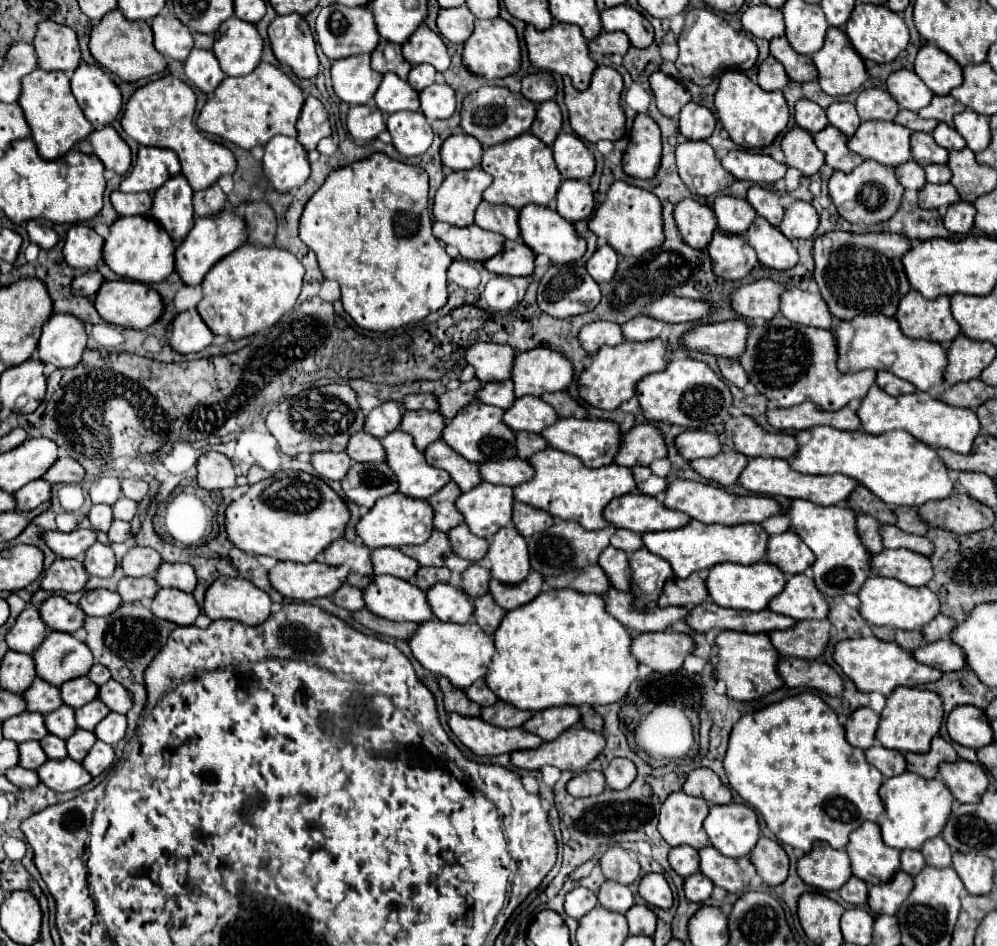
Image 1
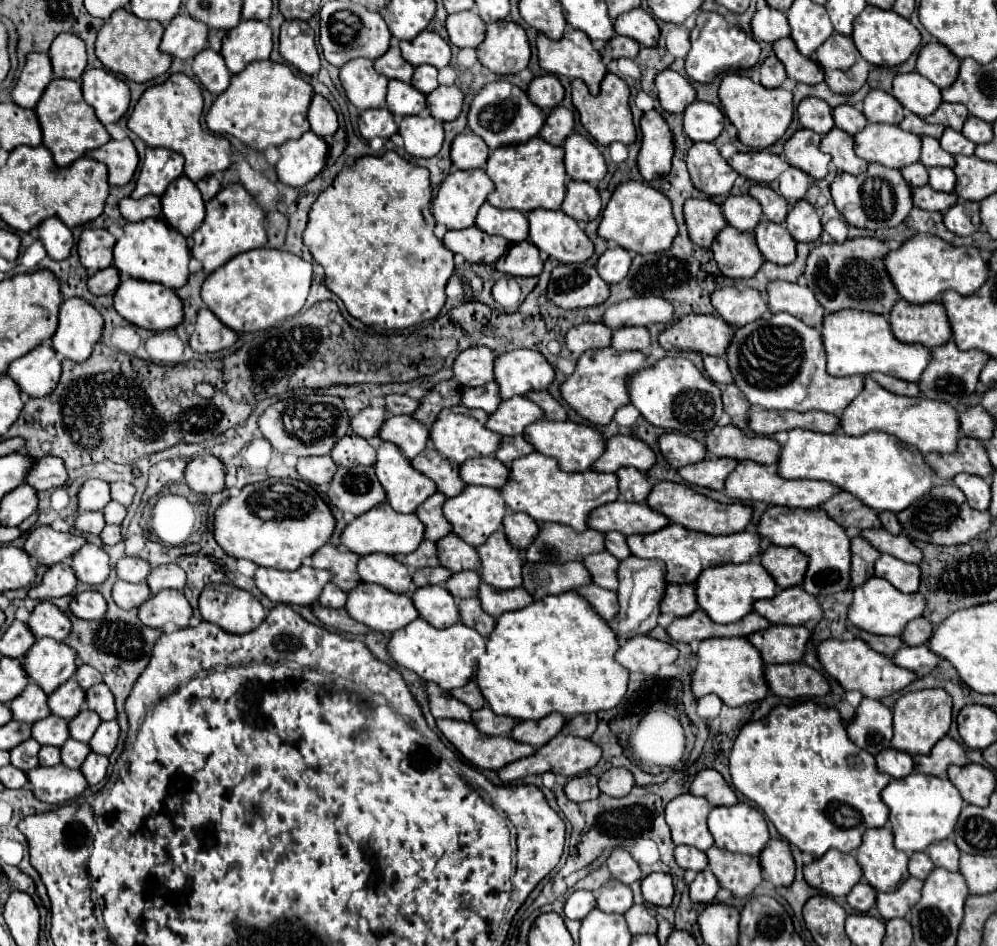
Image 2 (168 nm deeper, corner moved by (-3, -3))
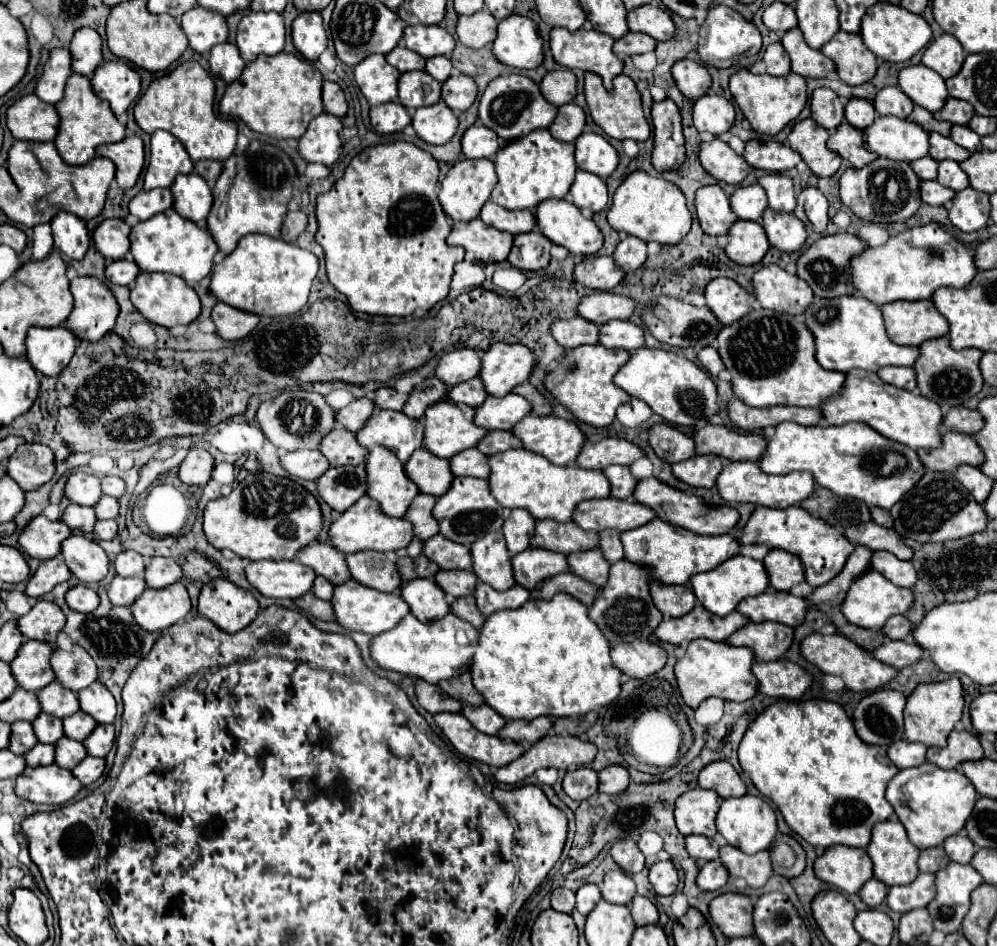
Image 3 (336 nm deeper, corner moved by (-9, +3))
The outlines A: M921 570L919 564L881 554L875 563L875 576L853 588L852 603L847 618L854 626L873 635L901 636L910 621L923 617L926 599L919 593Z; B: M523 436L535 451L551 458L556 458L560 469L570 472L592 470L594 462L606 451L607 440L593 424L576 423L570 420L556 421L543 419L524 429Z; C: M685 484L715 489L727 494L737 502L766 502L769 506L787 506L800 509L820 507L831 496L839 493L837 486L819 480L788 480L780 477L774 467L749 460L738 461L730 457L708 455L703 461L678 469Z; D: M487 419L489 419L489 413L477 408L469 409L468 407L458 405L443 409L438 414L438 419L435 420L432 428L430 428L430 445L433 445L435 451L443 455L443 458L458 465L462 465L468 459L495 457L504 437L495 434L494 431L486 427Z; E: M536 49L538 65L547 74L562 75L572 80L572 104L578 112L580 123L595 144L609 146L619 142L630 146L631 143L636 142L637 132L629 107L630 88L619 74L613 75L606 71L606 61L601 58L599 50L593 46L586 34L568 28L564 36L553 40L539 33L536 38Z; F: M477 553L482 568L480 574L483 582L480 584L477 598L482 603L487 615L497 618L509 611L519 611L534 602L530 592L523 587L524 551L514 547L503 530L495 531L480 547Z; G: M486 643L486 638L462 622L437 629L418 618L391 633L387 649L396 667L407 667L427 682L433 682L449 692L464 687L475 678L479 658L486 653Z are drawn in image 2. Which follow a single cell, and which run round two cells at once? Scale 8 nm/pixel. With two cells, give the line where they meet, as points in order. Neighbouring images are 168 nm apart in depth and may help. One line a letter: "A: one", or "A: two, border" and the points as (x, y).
A: two, border (874, 576), (884, 578), (903, 592), (918, 592)
B: one
C: two, border (739, 462), (725, 478), (723, 484), (725, 491)
D: one
E: two, border (608, 73), (601, 80), (599, 90), (594, 95), (579, 78), (572, 80)
F: two, border (483, 582), (499, 589), (522, 586)
G: one

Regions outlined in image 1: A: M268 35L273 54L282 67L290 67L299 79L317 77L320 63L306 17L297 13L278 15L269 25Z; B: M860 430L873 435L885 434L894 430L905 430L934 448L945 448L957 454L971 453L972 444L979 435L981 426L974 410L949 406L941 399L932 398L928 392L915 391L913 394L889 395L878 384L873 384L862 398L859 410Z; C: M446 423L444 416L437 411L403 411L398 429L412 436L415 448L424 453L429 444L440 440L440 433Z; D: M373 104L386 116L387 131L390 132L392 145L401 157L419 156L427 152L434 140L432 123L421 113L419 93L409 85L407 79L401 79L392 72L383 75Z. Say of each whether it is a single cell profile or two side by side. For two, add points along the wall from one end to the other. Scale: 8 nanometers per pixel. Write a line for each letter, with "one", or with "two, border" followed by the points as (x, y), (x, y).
A: one
B: one
C: one
D: two, border (419, 111), (399, 110), (386, 116)

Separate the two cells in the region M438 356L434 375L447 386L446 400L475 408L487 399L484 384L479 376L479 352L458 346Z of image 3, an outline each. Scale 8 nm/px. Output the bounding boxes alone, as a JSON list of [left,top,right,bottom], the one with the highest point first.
[[434,346,481,388],[446,376,487,408]]

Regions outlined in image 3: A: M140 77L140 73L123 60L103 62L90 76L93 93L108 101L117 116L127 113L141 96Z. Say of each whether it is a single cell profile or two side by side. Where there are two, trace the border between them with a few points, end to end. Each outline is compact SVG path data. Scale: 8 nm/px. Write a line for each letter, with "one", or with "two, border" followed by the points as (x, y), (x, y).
A: one

